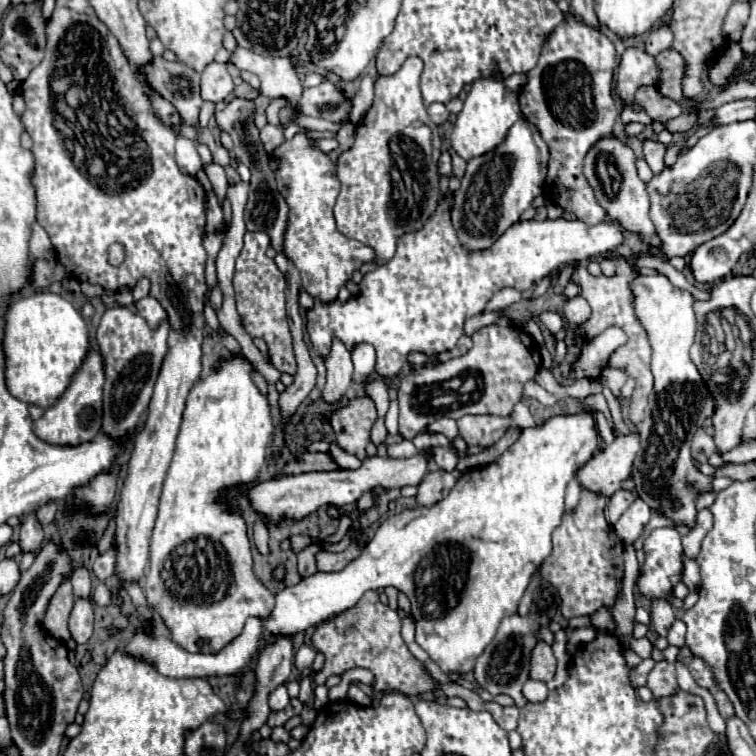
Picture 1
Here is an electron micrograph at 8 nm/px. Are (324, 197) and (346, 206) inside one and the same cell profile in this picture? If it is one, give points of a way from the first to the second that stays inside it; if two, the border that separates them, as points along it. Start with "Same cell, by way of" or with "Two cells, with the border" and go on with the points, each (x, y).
Two cells, with the border (336, 165), (341, 190), (333, 209), (335, 225), (345, 237), (356, 239), (372, 247), (376, 253), (374, 262)

